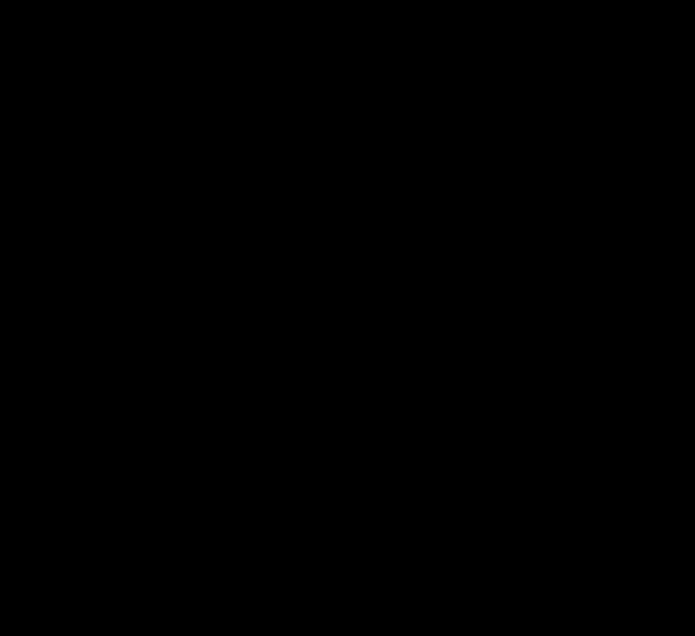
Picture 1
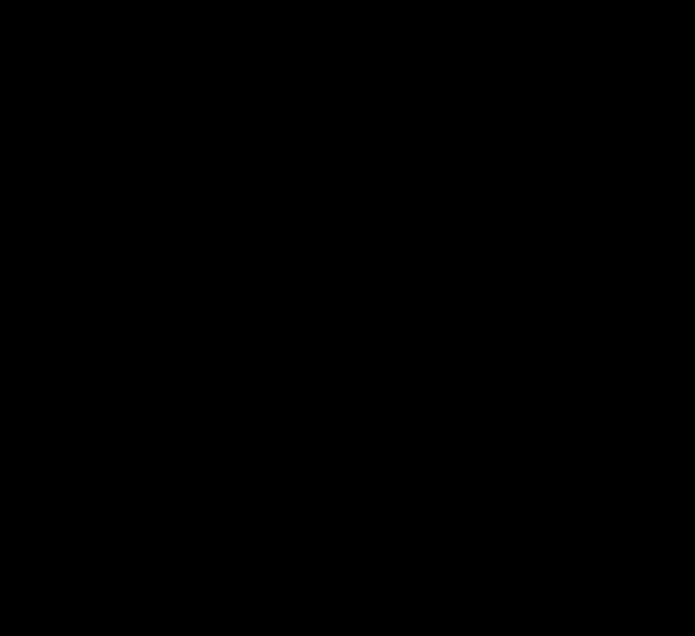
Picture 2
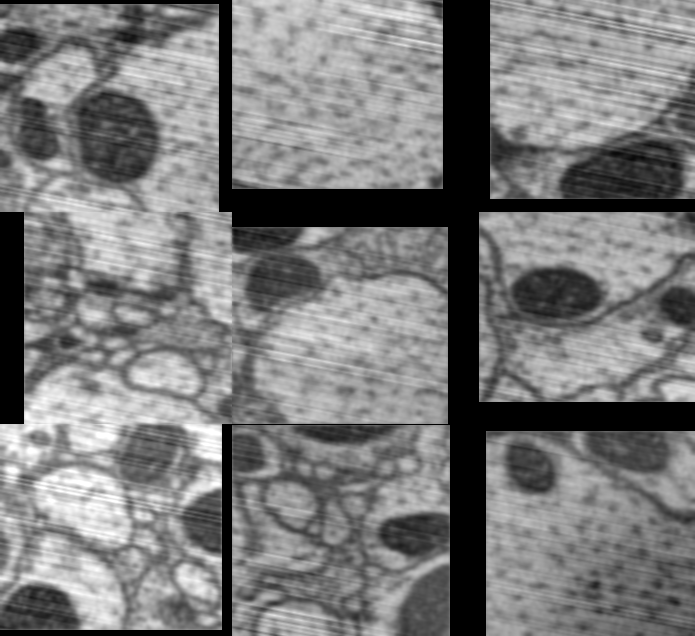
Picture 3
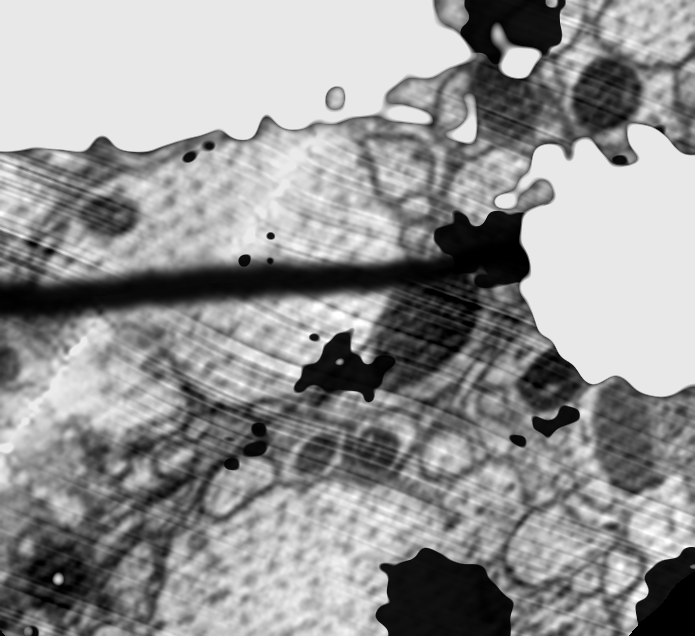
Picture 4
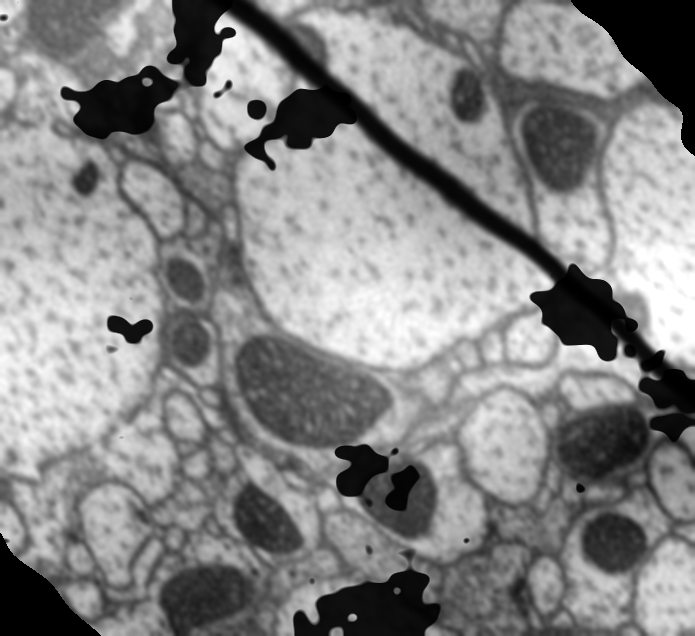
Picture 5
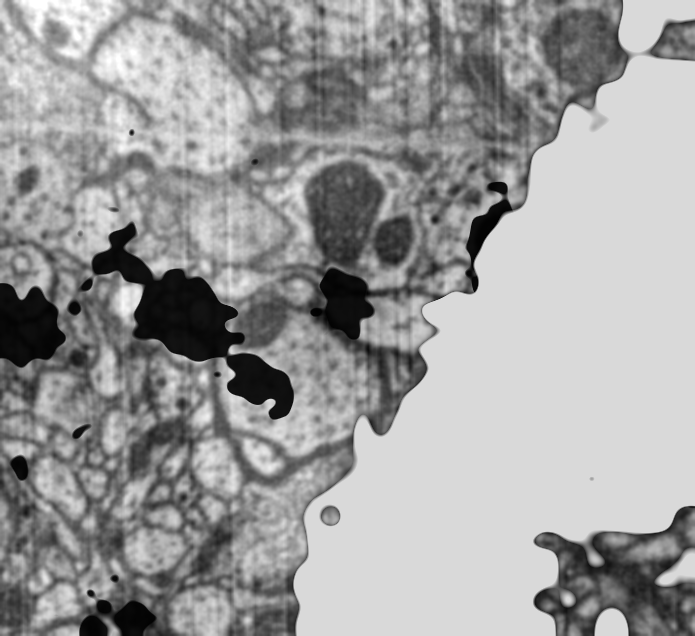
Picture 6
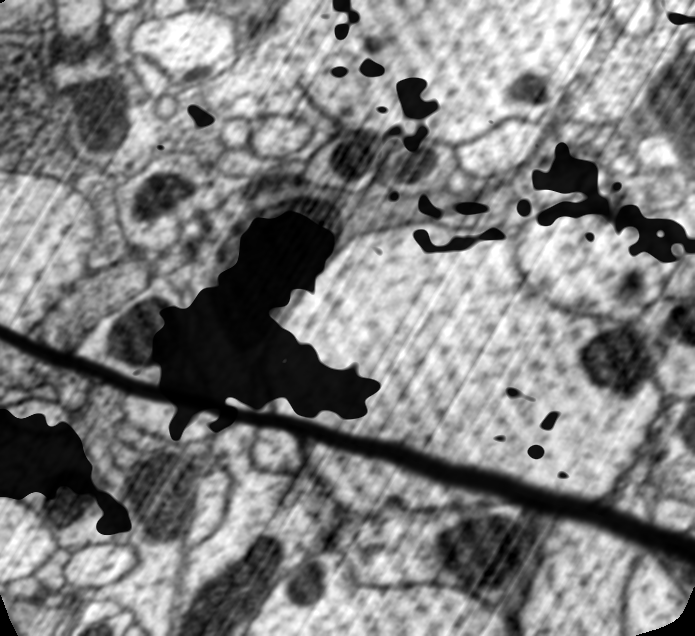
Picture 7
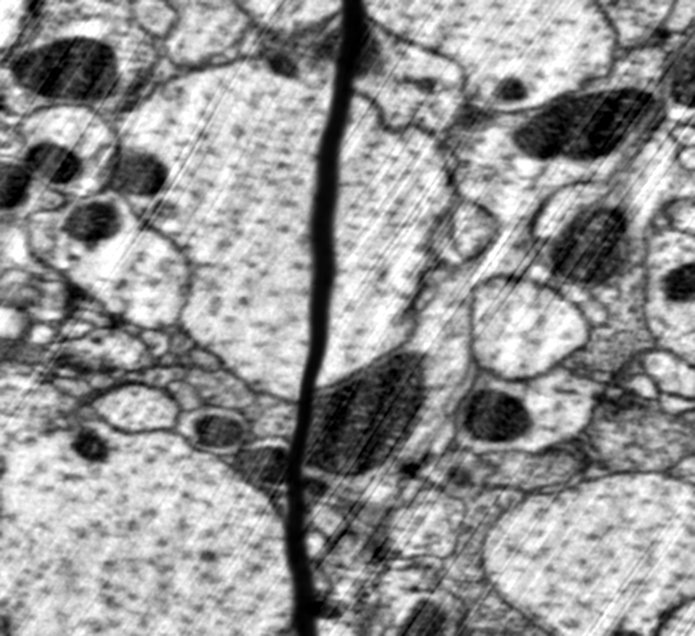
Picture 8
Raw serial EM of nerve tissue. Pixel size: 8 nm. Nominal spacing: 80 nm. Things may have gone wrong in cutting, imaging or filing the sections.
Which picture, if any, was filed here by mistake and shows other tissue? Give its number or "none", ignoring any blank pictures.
6

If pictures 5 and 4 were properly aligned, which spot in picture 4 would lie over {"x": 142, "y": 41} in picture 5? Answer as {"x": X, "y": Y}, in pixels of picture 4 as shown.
{"x": 81, "y": 497}

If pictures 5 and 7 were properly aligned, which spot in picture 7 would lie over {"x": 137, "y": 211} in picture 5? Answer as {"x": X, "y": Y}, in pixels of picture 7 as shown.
{"x": 486, "y": 137}

